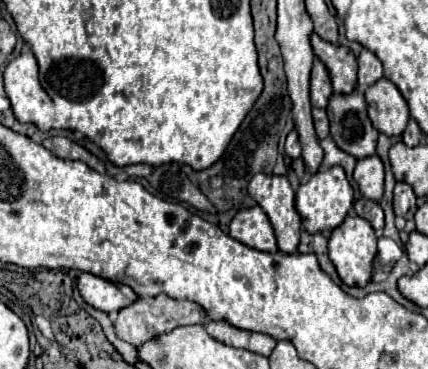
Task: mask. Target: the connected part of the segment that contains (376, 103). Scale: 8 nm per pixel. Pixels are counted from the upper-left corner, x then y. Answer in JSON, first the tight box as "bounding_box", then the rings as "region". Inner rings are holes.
{"bounding_box":[365,78,409,136],"region":[[[381,78],[365,90],[365,102],[373,126],[385,136],[401,136],[409,122],[409,106],[399,88]]]}

